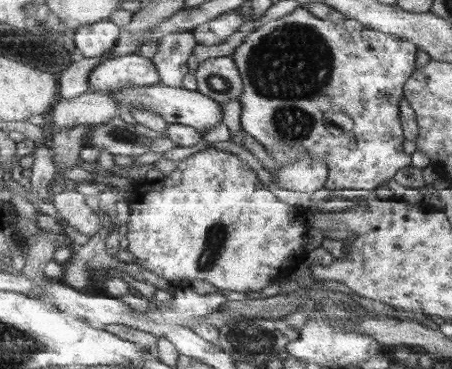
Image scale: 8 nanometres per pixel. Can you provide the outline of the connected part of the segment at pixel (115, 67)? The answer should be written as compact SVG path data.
M135 52L103 60L91 71L89 83L93 91L109 93L130 87L161 85L161 76L151 58L143 58Z

